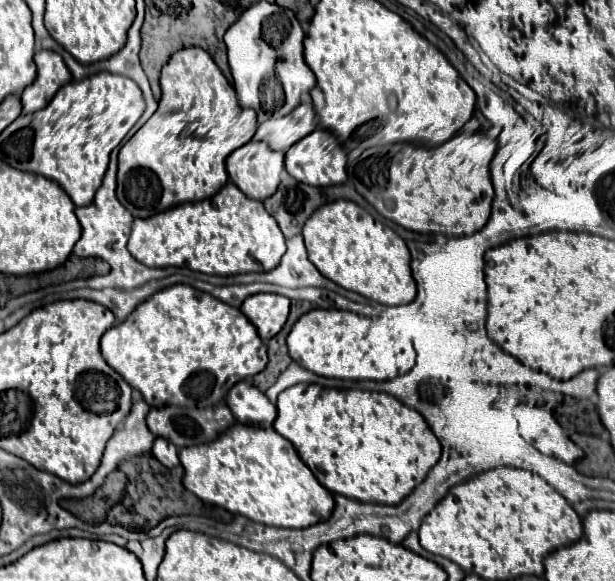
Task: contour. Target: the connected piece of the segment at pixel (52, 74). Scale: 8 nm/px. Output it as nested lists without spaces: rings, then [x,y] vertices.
[[[40,50],[34,56],[34,62],[38,66],[38,76],[34,84],[24,88],[22,92],[22,114],[34,114],[40,108],[44,108],[58,88],[68,84],[72,80],[72,74],[68,72],[64,60],[60,54],[52,50]]]

